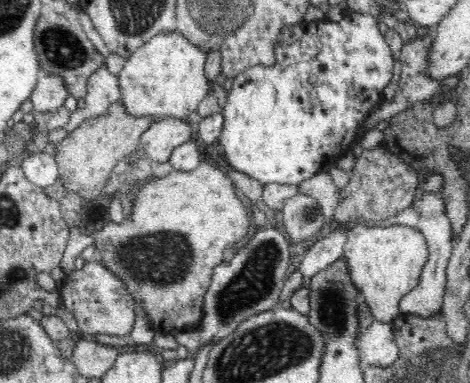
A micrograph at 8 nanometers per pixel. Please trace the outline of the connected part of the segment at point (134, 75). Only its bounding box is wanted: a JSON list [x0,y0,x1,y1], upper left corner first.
[117,30,220,119]

